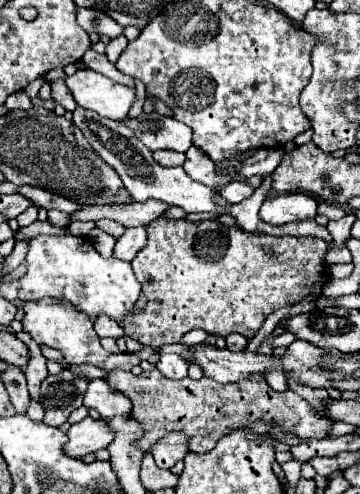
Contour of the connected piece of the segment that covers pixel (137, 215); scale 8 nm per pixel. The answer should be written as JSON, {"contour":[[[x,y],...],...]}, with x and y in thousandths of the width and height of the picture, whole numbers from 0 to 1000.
{"contour":[[[406,405],[406,409],[361,409],[350,417],[222,417],[222,425],[189,433],[189,445],[278,445],[300,441],[317,449],[333,449],[344,462],[372,462],[372,457],[406,457],[444,433],[456,433],[472,421],[461,409],[439,405]]]}

